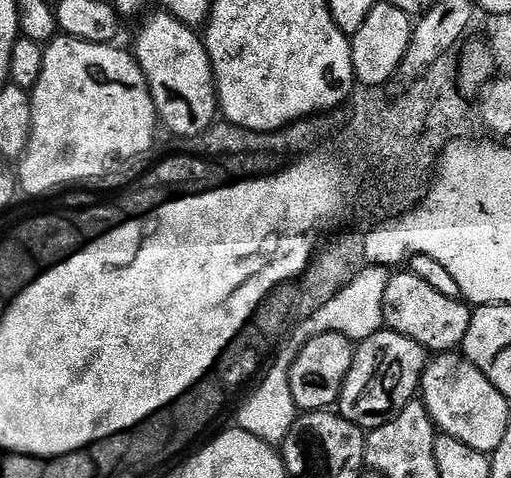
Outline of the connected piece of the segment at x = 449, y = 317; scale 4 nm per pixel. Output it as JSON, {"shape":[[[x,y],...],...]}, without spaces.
{"shape":[[[403,272],[392,273],[385,288],[383,320],[386,329],[409,336],[409,340],[417,340],[417,344],[421,344],[428,352],[451,352],[462,347],[465,332],[469,332],[472,307],[466,301],[441,296],[441,292],[425,284],[421,276],[410,272],[399,273]]]}

